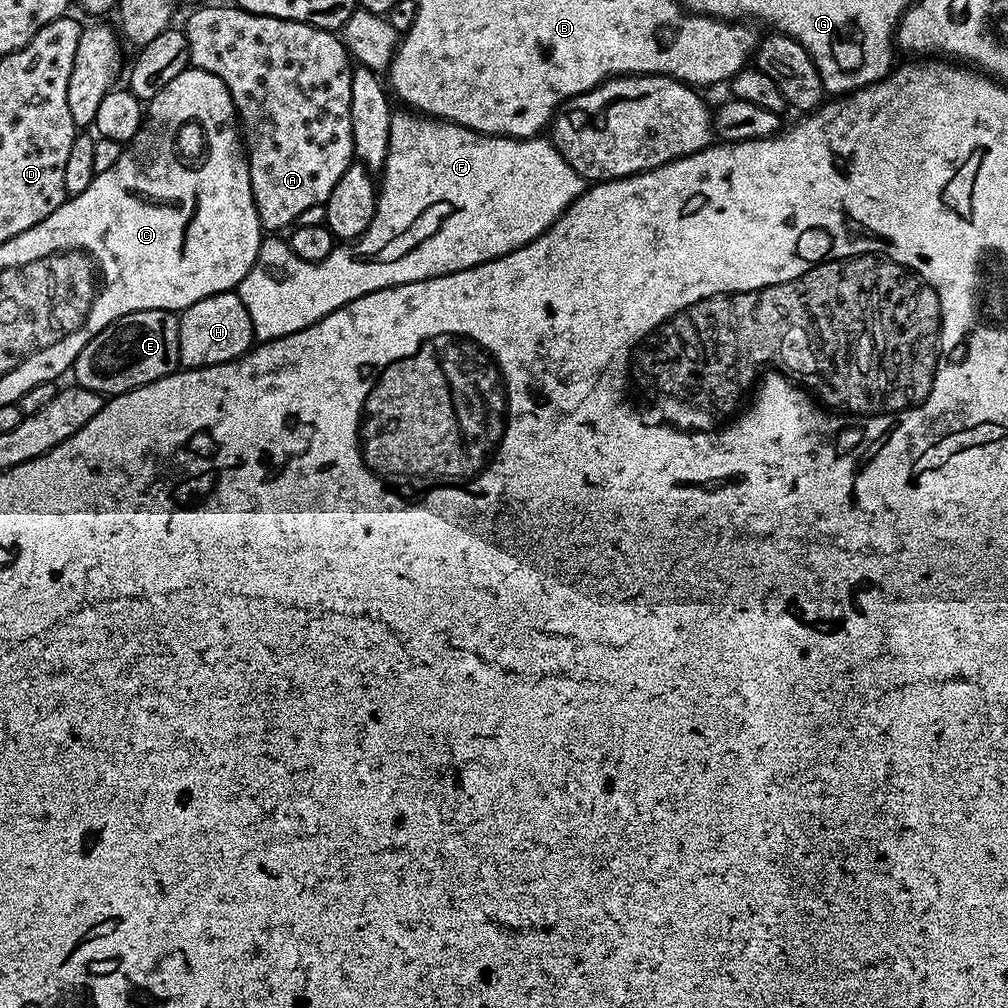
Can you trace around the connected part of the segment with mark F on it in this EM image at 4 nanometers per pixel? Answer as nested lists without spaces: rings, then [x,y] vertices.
[[[412,110],[393,111],[392,121],[390,122],[390,146],[388,147],[388,157],[384,163],[382,175],[378,180],[374,218],[370,222],[370,226],[361,234],[359,240],[333,247],[332,252],[326,254],[326,258],[322,258],[322,262],[311,264],[302,258],[298,258],[294,254],[294,250],[290,250],[287,239],[261,239],[260,249],[254,258],[254,266],[250,266],[246,278],[242,278],[242,282],[238,285],[238,294],[242,298],[242,306],[246,306],[246,314],[250,314],[253,337],[260,342],[282,338],[286,334],[306,330],[306,326],[326,318],[326,314],[362,298],[374,290],[382,290],[406,282],[418,282],[442,274],[454,274],[458,270],[466,270],[470,266],[478,266],[482,262],[490,262],[494,258],[510,254],[514,250],[526,246],[534,238],[541,236],[583,194],[585,187],[584,177],[578,174],[578,170],[574,170],[570,166],[570,162],[566,162],[566,158],[562,158],[562,154],[553,146],[551,139],[516,140],[512,136],[484,136],[480,132],[470,130],[461,124],[451,124],[449,120],[437,120],[431,116],[417,114]]]

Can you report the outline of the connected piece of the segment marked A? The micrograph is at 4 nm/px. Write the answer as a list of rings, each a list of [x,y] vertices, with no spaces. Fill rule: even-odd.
[[[235,6],[229,8],[200,8],[188,16],[188,25],[183,25],[182,31],[188,43],[188,58],[193,68],[201,68],[218,78],[230,90],[230,98],[236,107],[239,127],[242,129],[242,143],[248,157],[248,169],[250,170],[250,182],[254,202],[258,210],[261,229],[276,234],[279,228],[287,229],[295,225],[300,214],[305,213],[310,206],[325,204],[330,198],[330,190],[338,186],[338,178],[346,174],[346,170],[354,163],[352,155],[352,135],[350,134],[350,78],[354,67],[350,59],[350,53],[344,46],[344,41],[335,31],[326,28],[315,28],[313,24],[303,24],[293,20],[279,20],[273,16],[259,16],[250,14],[246,10]]]

